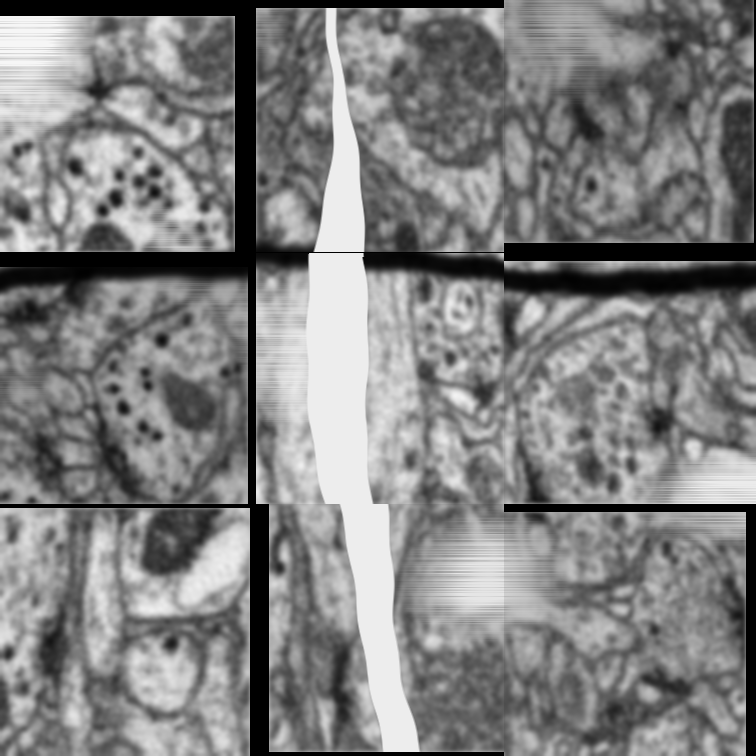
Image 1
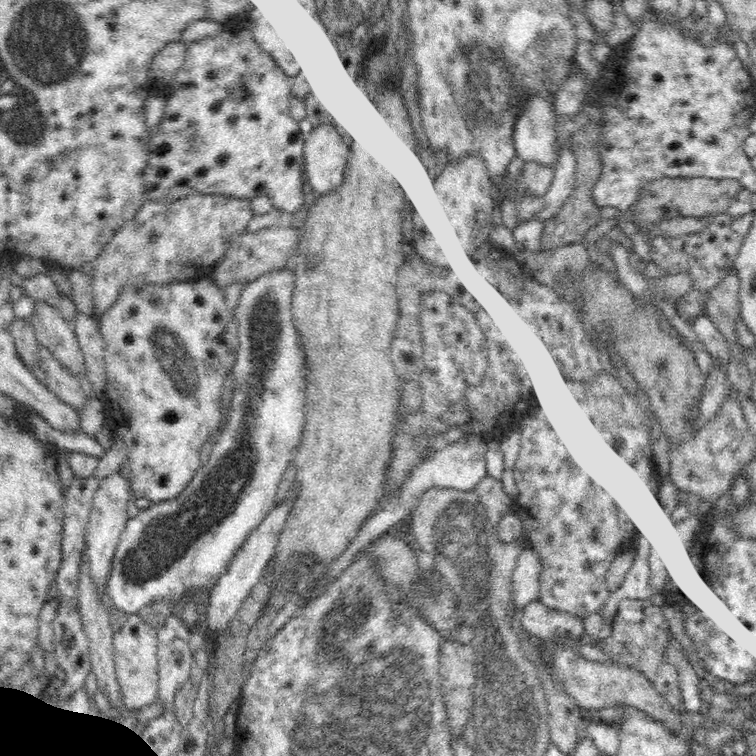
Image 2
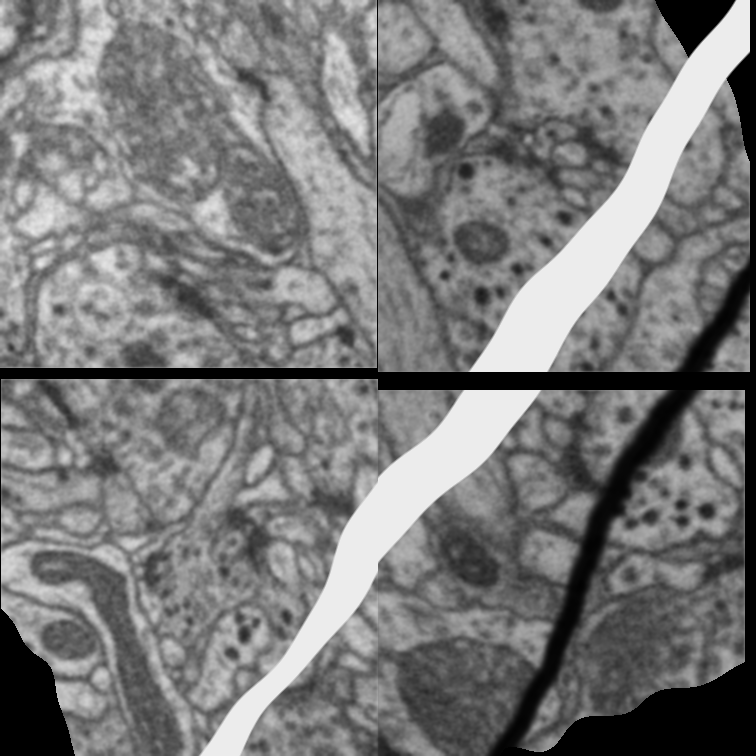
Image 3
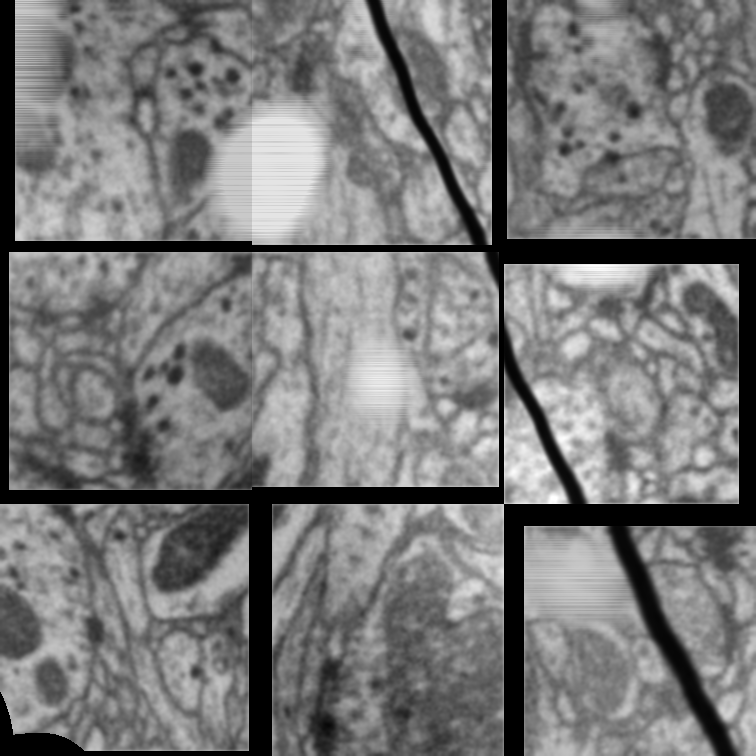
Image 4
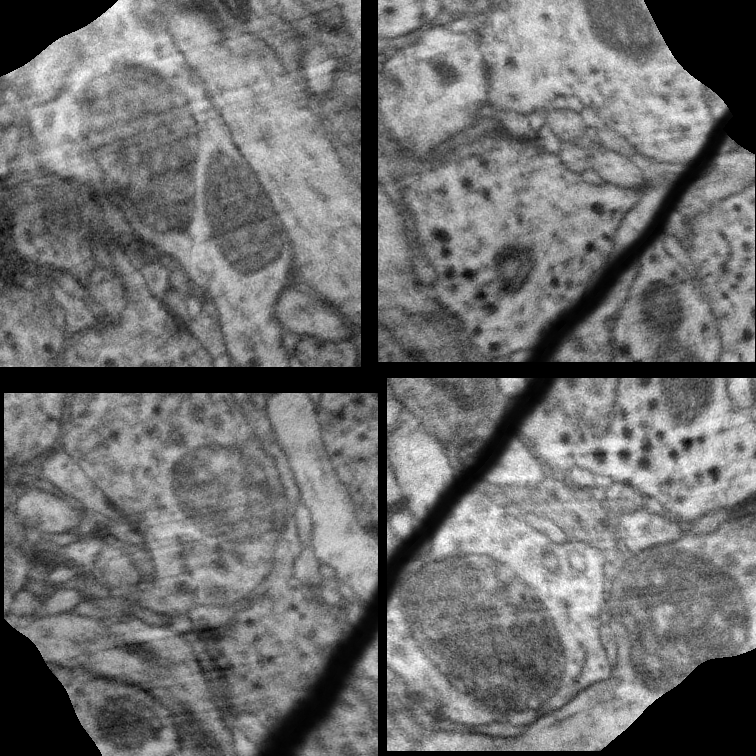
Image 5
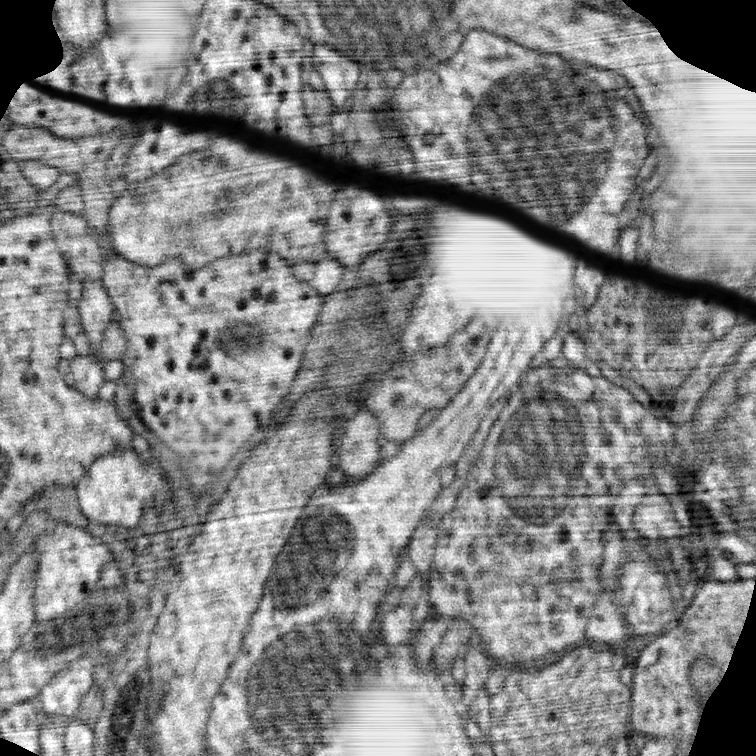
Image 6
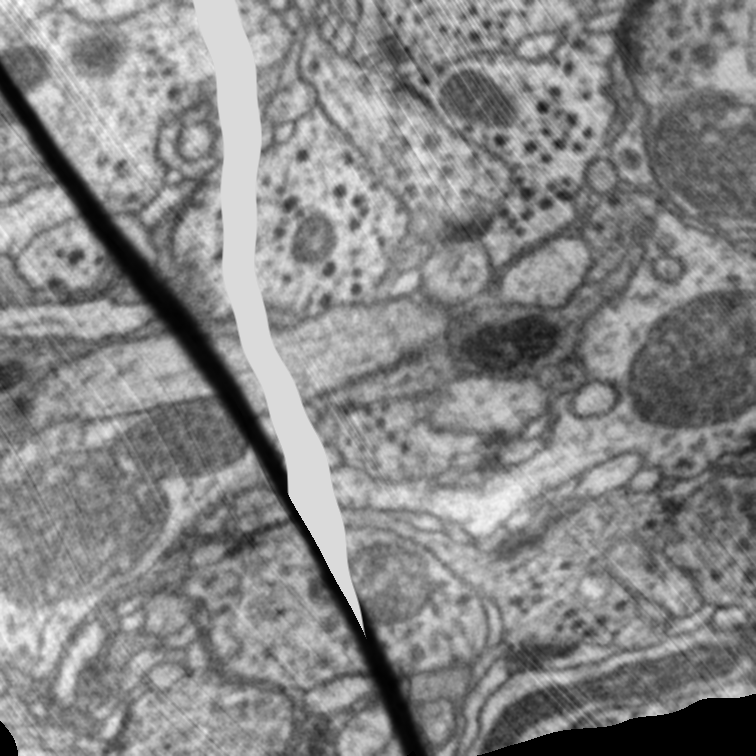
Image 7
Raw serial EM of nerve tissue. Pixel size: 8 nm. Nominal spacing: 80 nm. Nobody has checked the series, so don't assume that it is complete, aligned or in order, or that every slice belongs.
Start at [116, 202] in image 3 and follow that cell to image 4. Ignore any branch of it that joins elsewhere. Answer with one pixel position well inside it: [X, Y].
[554, 651]

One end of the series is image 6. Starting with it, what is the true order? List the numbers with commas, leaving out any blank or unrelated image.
6, 5, 7, 3, 1, 4, 2

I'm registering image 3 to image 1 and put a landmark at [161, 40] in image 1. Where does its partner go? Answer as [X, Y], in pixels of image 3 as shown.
[681, 645]

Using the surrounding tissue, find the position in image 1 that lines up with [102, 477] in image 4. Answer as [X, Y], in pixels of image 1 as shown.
[82, 462]

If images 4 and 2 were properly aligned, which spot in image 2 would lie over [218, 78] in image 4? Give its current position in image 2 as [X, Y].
[244, 78]

